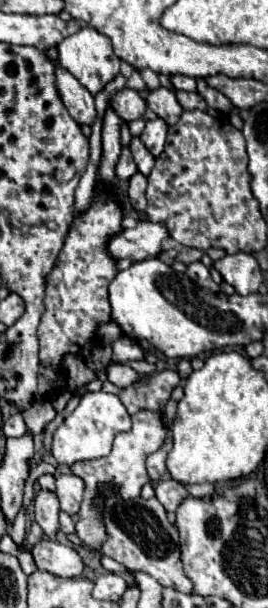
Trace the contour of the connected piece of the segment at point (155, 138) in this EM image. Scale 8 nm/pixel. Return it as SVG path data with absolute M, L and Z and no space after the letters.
M149 119L143 133L141 133L141 141L145 143L145 147L157 157L163 151L165 145L165 137L167 137L167 123L163 119Z

